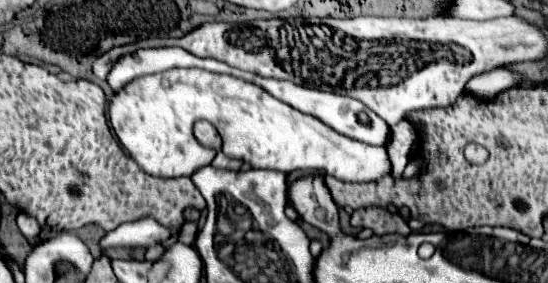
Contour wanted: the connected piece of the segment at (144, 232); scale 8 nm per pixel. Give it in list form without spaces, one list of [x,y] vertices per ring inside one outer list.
[[[145,217],[145,219],[137,219],[131,223],[123,223],[117,229],[105,233],[105,237],[101,239],[101,249],[111,249],[111,247],[143,247],[149,249],[157,243],[161,243],[163,247],[169,247],[177,241],[179,233],[173,233],[173,229],[161,227],[153,217]]]

